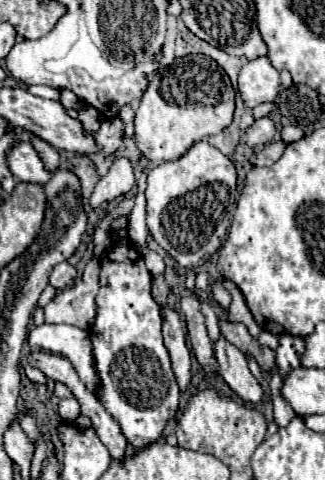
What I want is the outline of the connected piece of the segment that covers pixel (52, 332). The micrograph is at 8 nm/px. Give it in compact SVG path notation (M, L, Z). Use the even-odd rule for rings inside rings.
M43 323L41 327L35 327L31 331L31 339L27 339L27 343L31 341L33 351L45 351L67 357L73 363L79 379L87 385L87 389L97 393L99 379L93 369L91 339L79 339L79 335L81 329L77 327Z

